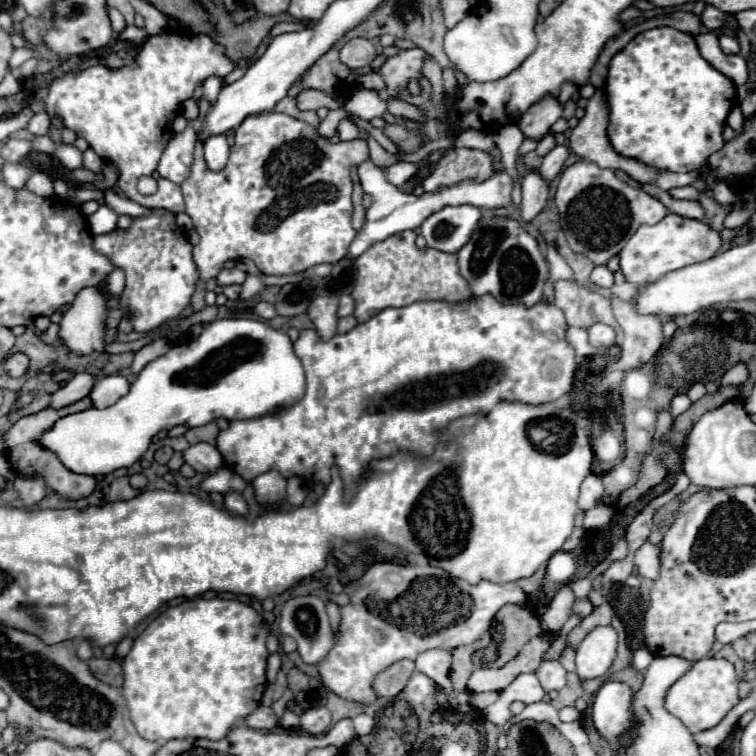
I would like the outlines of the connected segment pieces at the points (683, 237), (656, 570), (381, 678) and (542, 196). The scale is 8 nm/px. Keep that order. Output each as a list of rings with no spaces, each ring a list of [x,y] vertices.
[[[669,213],[659,223],[641,225],[635,231],[635,235],[619,253],[621,271],[625,279],[631,283],[655,283],[671,271],[715,257],[719,249],[721,249],[721,237],[719,231],[715,231],[711,225],[697,219],[681,217],[677,213]]]
[[[649,541],[635,553],[637,575],[657,579],[661,573],[661,549],[659,545],[651,545]]]
[[[407,659],[397,661],[373,679],[373,691],[377,693],[377,697],[395,697],[397,693],[403,691],[413,671],[415,671],[413,661]]]
[[[529,169],[529,173],[521,181],[521,189],[523,189],[521,215],[523,215],[523,221],[531,221],[545,207],[549,197],[549,185],[539,171]]]

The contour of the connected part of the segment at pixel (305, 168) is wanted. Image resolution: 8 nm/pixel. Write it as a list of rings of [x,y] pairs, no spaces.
[[[267,111],[267,113],[257,113],[257,115],[249,115],[237,129],[235,133],[235,145],[231,147],[231,157],[225,165],[225,169],[221,171],[211,171],[207,165],[205,165],[205,159],[203,159],[203,147],[201,143],[195,145],[195,153],[193,153],[193,165],[191,165],[191,175],[181,183],[181,191],[183,191],[183,197],[185,197],[185,207],[187,207],[187,215],[191,217],[193,225],[195,225],[195,231],[199,233],[199,243],[193,247],[193,261],[197,265],[197,273],[199,273],[199,279],[197,279],[197,287],[195,287],[195,293],[193,293],[193,299],[191,299],[191,309],[197,313],[201,309],[207,307],[205,303],[205,291],[207,291],[207,283],[209,279],[215,279],[215,275],[223,269],[223,263],[233,259],[233,261],[239,261],[239,259],[251,259],[257,269],[265,275],[295,275],[295,273],[301,273],[309,267],[315,267],[315,265],[321,265],[321,263],[337,263],[339,259],[343,259],[347,255],[347,249],[349,245],[353,243],[353,239],[357,237],[357,231],[351,227],[351,187],[353,187],[353,181],[349,177],[349,167],[351,165],[359,165],[363,161],[369,159],[369,149],[367,149],[367,141],[363,139],[355,139],[355,141],[347,141],[347,143],[331,143],[329,139],[323,139],[315,127],[299,121],[299,119],[293,119],[289,115],[283,115],[283,113],[275,113],[275,111]]]

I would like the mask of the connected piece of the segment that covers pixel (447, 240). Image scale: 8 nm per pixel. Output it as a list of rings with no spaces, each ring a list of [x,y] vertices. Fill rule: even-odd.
[[[473,205],[443,207],[423,221],[421,235],[425,237],[427,247],[457,253],[469,241],[479,217],[481,209],[475,209]]]

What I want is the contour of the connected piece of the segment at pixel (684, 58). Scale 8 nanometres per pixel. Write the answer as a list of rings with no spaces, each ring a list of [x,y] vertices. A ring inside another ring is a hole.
[[[657,27],[639,33],[627,43],[609,63],[609,75],[605,81],[605,93],[609,103],[609,141],[613,149],[623,157],[633,157],[655,169],[689,173],[699,169],[703,161],[723,147],[723,125],[727,113],[737,103],[733,83],[713,69],[697,51],[695,39],[673,27]]]

